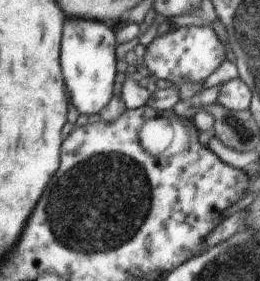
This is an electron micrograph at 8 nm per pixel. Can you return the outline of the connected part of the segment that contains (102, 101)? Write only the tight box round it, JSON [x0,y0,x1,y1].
[63,19,115,118]

